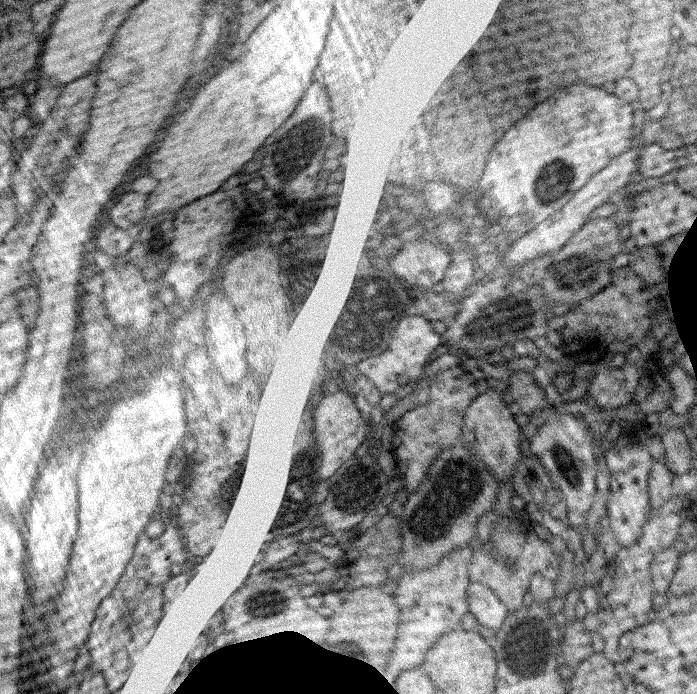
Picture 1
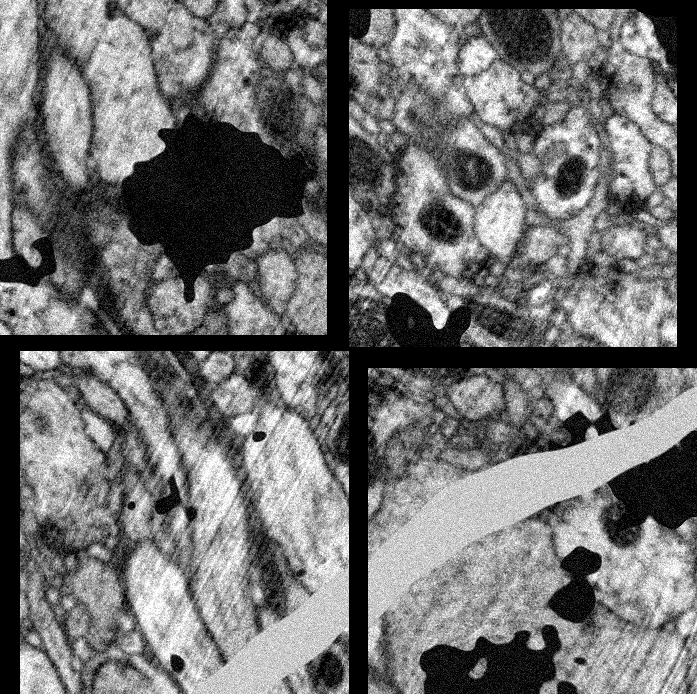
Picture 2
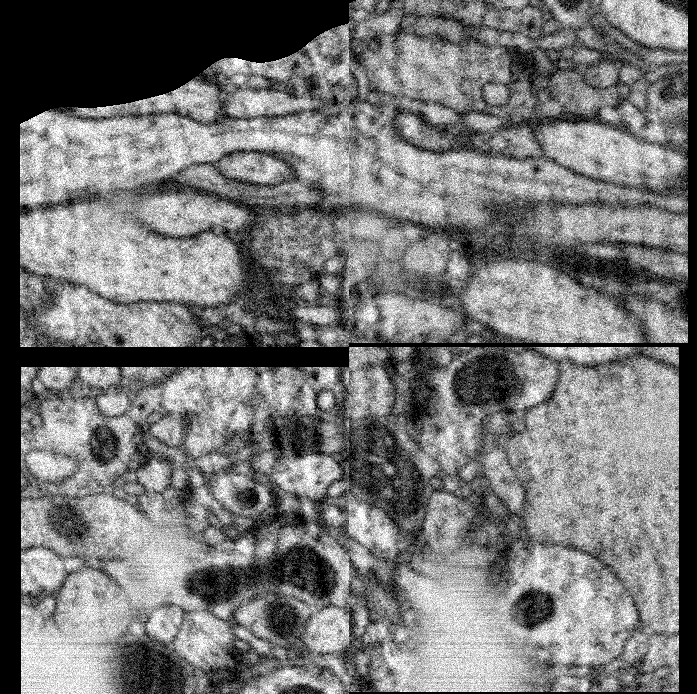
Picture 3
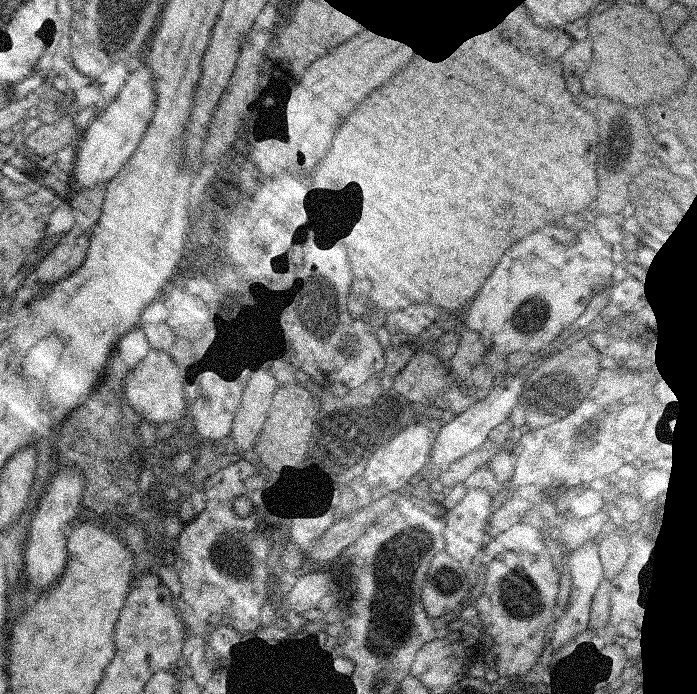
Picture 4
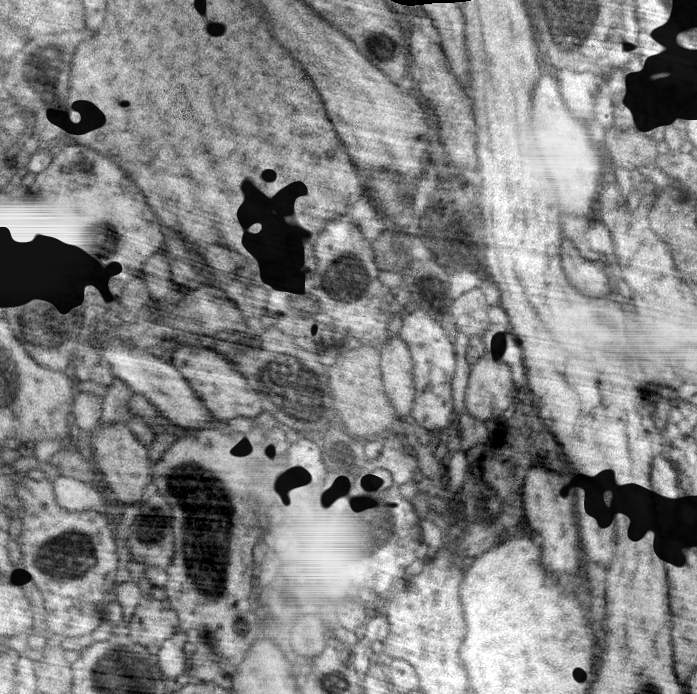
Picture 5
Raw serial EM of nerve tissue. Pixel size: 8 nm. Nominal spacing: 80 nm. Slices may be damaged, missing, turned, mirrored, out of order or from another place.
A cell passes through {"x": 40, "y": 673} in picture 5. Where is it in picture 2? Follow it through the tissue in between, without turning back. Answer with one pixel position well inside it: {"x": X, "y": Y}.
{"x": 579, "y": 38}

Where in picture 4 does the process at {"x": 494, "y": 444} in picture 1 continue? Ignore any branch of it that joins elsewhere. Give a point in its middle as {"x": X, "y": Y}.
{"x": 467, "y": 526}

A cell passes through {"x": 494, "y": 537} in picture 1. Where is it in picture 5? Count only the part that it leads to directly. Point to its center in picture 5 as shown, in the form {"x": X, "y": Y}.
{"x": 152, "y": 623}

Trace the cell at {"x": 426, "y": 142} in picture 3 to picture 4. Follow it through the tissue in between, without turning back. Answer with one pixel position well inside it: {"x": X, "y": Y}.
{"x": 63, "y": 260}

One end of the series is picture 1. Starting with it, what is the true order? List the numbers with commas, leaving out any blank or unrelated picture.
1, 2, 3, 4, 5

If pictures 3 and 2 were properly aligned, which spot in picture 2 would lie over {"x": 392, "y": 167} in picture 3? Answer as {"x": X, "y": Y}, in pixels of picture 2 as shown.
{"x": 135, "y": 380}

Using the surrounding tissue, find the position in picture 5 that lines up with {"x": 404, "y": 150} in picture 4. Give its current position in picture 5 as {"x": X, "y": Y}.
{"x": 248, "y": 99}

